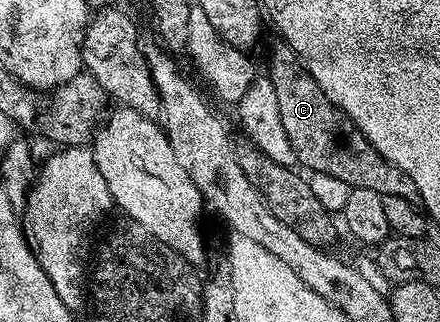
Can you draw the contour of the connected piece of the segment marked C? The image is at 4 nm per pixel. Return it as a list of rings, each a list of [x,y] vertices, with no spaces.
[[[278,41],[270,51],[268,76],[276,91],[280,123],[284,125],[284,132],[287,133],[291,149],[295,151],[297,162],[306,166],[307,172],[339,178],[351,188],[376,189],[376,193],[383,196],[395,195],[404,197],[409,203],[419,202],[412,177],[385,159],[366,140],[364,133],[360,133],[358,126],[336,104],[328,101],[328,97],[324,97],[324,89],[316,85],[314,78],[306,71],[306,66],[285,41]]]

